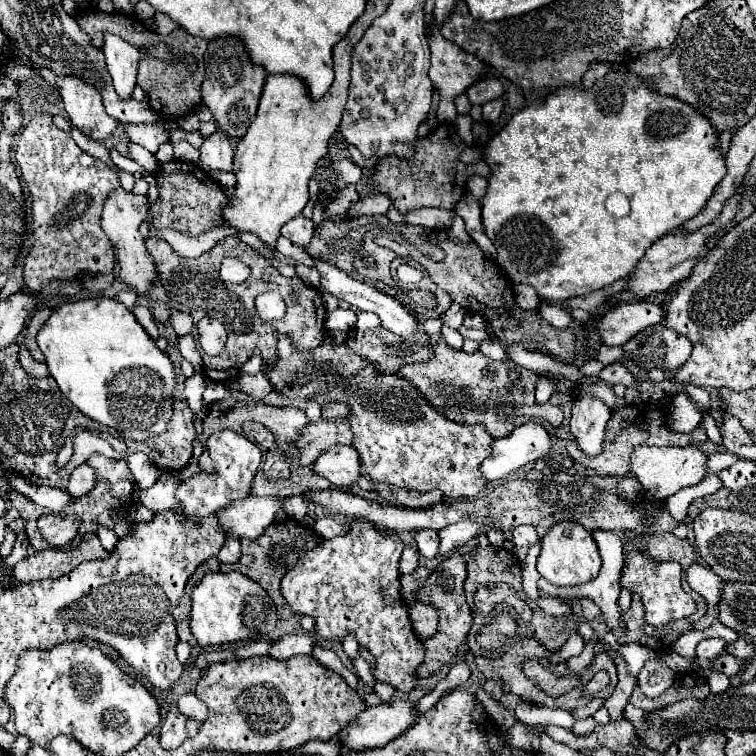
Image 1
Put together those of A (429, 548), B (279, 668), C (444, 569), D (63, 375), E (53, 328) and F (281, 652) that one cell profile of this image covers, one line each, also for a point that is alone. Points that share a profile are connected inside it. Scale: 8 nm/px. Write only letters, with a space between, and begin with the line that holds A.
A
B
C
D E
F

